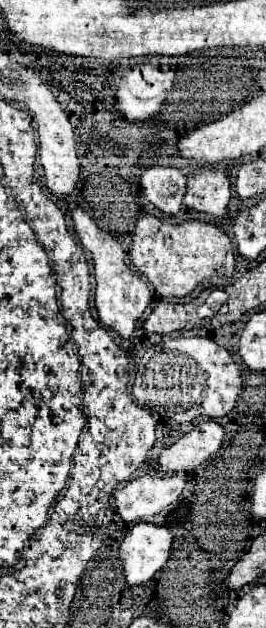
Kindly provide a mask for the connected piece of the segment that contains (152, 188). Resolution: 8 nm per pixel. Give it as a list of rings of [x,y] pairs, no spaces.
[[[144,167],[140,185],[148,201],[166,215],[176,215],[180,211],[182,197],[186,193],[186,175],[178,167]]]

